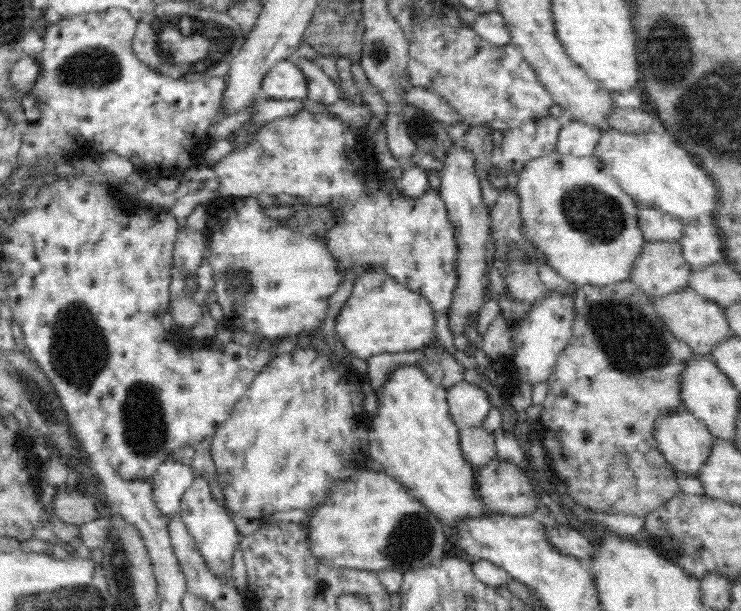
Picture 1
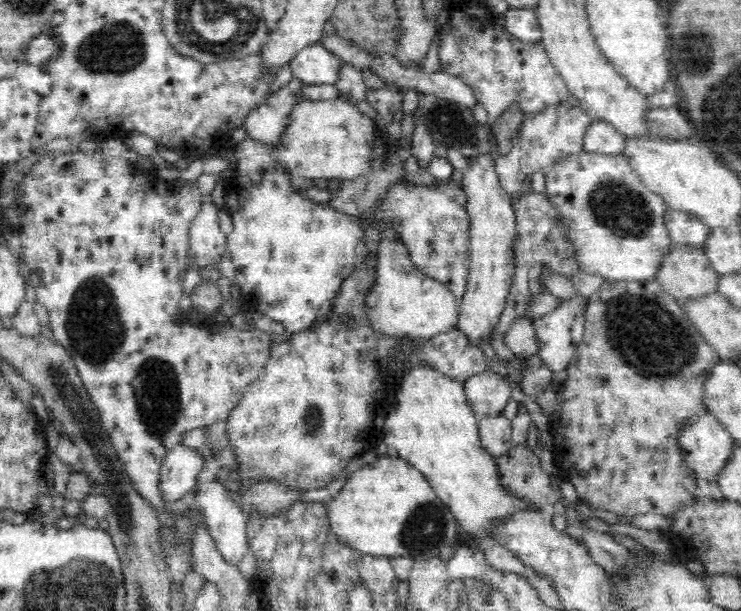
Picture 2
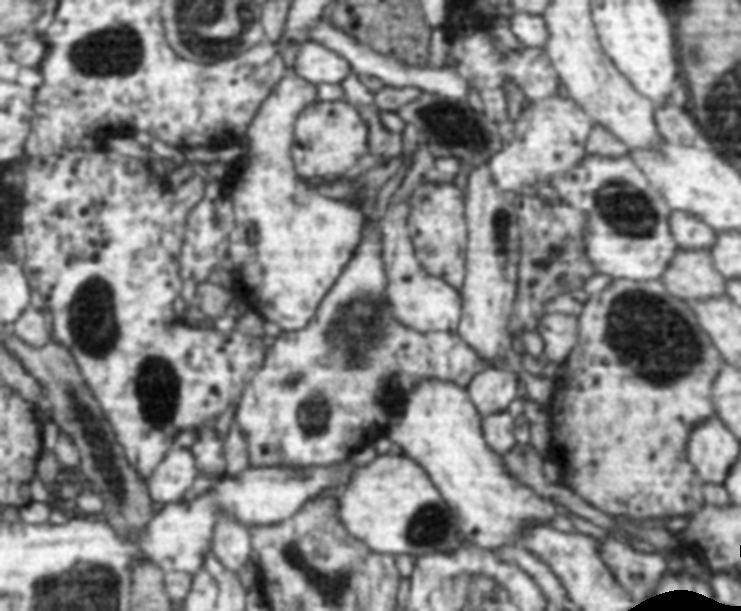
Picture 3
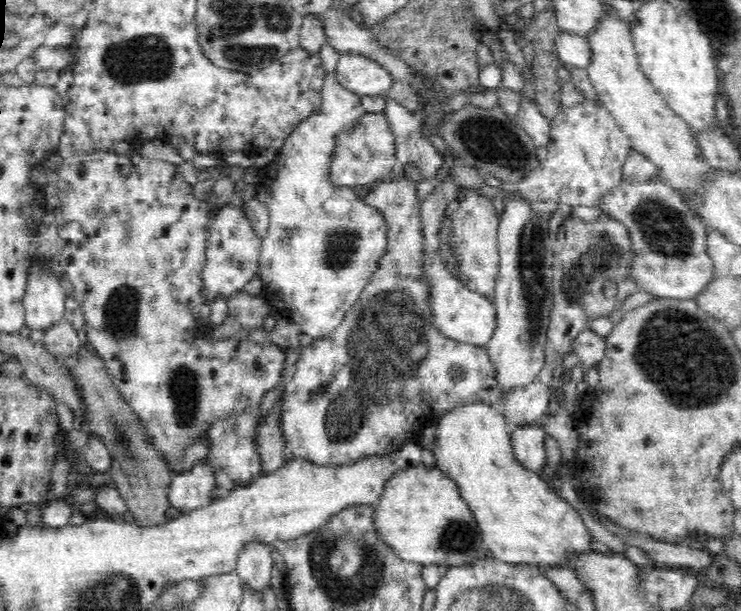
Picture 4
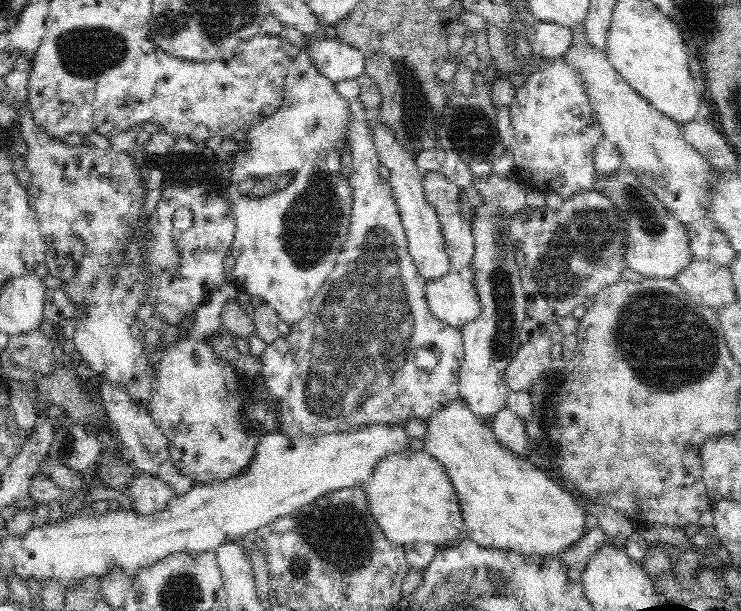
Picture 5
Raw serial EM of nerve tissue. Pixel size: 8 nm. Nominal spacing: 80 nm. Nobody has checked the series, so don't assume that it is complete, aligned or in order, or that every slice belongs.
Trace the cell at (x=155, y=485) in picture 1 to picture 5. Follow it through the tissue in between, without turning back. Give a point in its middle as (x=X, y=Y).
(x=149, y=496)

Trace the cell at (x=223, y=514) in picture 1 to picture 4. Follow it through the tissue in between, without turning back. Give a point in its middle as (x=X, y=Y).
(x=255, y=566)

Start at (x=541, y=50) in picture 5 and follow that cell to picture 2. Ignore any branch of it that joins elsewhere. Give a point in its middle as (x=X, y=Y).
(x=524, y=24)

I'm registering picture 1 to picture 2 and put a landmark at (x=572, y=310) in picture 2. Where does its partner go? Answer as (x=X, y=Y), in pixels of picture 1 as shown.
(x=554, y=314)

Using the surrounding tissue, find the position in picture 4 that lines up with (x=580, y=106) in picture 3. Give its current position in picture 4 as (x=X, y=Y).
(x=615, y=124)

